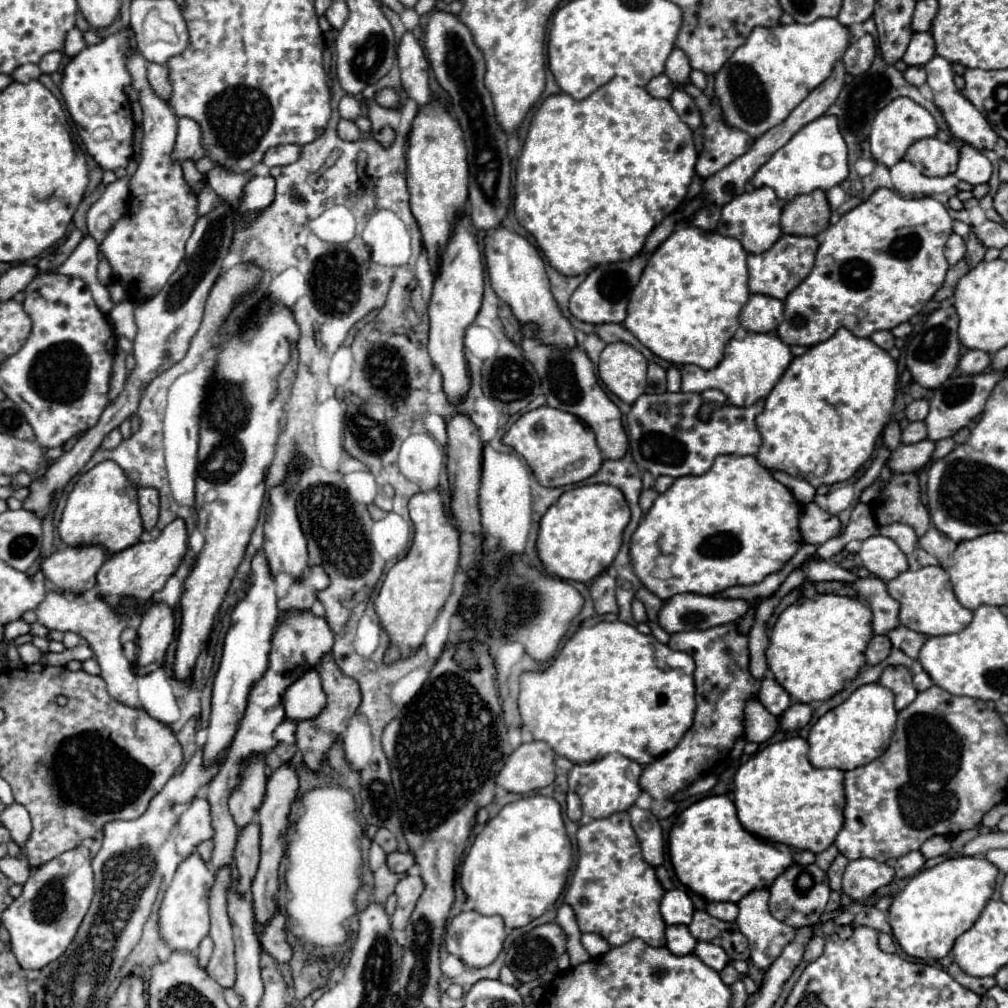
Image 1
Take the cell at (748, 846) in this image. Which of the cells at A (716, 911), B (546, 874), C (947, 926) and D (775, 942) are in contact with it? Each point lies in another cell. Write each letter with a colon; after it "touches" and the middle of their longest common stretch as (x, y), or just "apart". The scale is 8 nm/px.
A: touches (723, 901)
B: apart
C: apart
D: touches (750, 892)

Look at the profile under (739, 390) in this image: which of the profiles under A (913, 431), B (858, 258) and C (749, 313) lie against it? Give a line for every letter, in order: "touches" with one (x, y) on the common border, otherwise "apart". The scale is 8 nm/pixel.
A: apart
B: touches (782, 340)
C: touches (761, 332)

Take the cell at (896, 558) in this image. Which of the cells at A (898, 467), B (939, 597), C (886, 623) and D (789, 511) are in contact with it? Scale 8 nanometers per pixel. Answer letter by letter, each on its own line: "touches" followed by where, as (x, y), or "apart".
A: apart
B: touches (896, 576)
C: touches (880, 578)
D: apart

